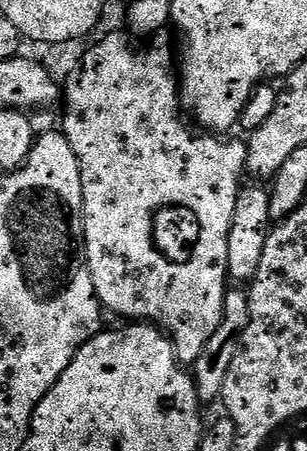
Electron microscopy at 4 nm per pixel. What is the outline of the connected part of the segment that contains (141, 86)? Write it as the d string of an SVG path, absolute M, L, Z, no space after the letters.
M113 32L111 36L105 36L97 42L99 44L94 44L91 48L89 45L88 51L82 57L81 64L78 65L78 69L76 69L65 81L64 104L66 100L66 116L64 112L64 115L60 120L61 131L64 133L68 143L72 146L72 150L76 154L76 158L82 167L82 193L84 194L82 213L86 219L84 222L84 238L86 239L88 270L92 274L92 286L96 290L98 300L107 313L115 312L118 316L127 316L125 318L127 321L145 322L147 324L153 324L156 328L162 329L174 344L174 353L178 356L179 364L183 366L192 366L200 358L200 354L204 354L204 346L208 346L208 342L212 339L212 334L216 334L216 330L220 326L222 315L224 314L224 302L226 301L226 293L228 291L228 277L226 275L226 271L228 270L228 230L232 230L232 214L236 214L236 198L244 187L242 176L244 177L244 173L246 172L246 145L241 139L239 141L226 140L230 138L223 138L221 135L211 134L205 130L199 130L197 127L192 126L187 113L184 111L184 105L180 95L180 76L176 71L175 53L173 56L166 48L137 48L137 46L133 44L135 41L131 39L129 35L123 34L122 32Z

